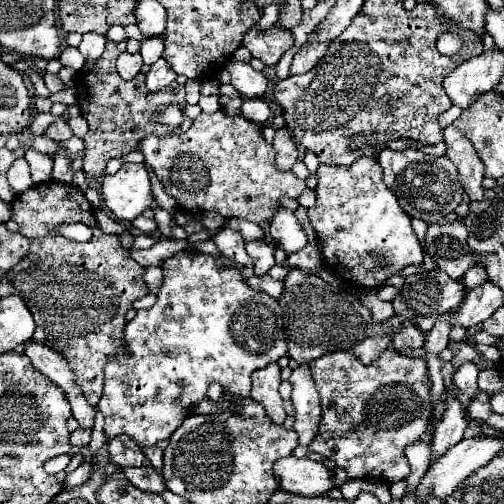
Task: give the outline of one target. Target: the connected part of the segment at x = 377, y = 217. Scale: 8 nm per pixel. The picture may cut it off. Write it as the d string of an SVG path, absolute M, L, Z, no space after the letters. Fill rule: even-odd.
M360 157L350 167L320 165L316 171L316 207L308 209L328 267L350 283L376 289L388 277L424 259L410 217L398 205L382 179L382 167L372 157Z

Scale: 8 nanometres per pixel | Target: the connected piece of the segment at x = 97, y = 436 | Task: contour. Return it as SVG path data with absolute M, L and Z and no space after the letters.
M96 407L96 427L92 429L92 441L90 441L90 451L92 453L98 453L98 449L102 447L106 443L106 439L104 439L104 415L98 411L98 407Z

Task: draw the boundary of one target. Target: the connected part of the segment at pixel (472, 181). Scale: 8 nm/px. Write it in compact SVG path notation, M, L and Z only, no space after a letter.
M448 125L444 129L444 141L448 145L446 157L450 157L450 161L458 167L458 175L460 175L466 195L470 197L470 201L482 201L482 197L486 193L486 189L482 185L484 163L480 161L472 143L454 125Z

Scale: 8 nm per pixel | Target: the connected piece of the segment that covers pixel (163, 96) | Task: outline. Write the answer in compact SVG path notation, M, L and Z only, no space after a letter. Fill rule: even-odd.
M127 42L106 43L104 55L96 61L88 61L76 73L76 89L78 89L78 105L82 117L88 121L90 131L86 133L86 155L84 155L84 173L90 177L100 177L106 169L106 163L114 157L124 157L126 153L134 151L138 143L154 133L164 135L172 133L168 125L160 125L154 121L154 115L160 113L168 105L186 105L184 103L184 85L172 83L170 87L150 93L144 85L144 75L136 75L132 81L124 81L116 71L118 56L126 51Z

